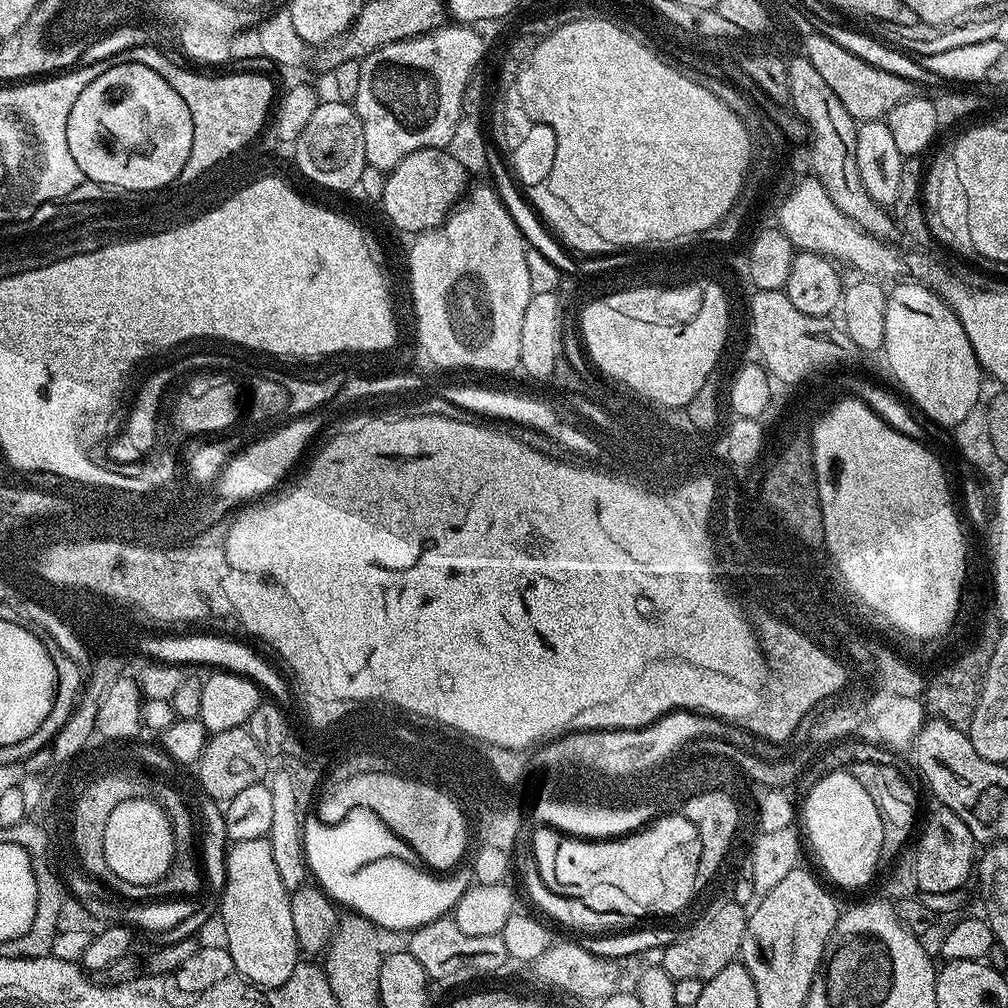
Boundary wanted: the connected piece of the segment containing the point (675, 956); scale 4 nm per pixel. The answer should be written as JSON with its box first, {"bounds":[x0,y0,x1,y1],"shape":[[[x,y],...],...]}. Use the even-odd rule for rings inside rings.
{"bounds":[659,904,748,982],"shape":[[[716,904],[708,912],[700,924],[689,928],[691,935],[679,942],[666,945],[659,953],[659,967],[666,970],[666,974],[675,982],[682,978],[698,978],[699,980],[709,980],[714,978],[721,970],[726,970],[726,966],[737,963],[740,947],[748,936],[747,928],[743,927],[743,917],[740,909],[732,904]]]}

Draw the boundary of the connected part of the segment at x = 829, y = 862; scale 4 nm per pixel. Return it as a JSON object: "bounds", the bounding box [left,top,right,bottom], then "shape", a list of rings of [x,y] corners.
{"bounds":[803,770,884,888],"shape":[[[841,770],[839,772],[831,772],[830,774],[826,774],[821,778],[821,780],[816,783],[809,792],[806,793],[806,795],[803,797],[804,799],[804,832],[803,835],[806,837],[808,835],[808,840],[810,843],[812,843],[812,848],[814,851],[816,851],[816,856],[818,859],[820,859],[820,864],[822,867],[824,867],[824,872],[826,875],[829,876],[830,879],[833,880],[834,883],[837,884],[838,887],[840,888],[864,888],[867,886],[868,883],[871,882],[872,880],[872,875],[875,874],[876,872],[876,867],[880,866],[882,864],[882,861],[880,859],[880,851],[882,850],[882,838],[884,837],[884,827],[882,826],[882,818],[880,817],[880,811],[878,810],[878,806],[874,806],[874,798],[870,798],[870,794],[866,794],[865,788],[862,786],[862,782],[858,782],[858,778],[854,778],[851,774],[851,771],[848,770]]]}

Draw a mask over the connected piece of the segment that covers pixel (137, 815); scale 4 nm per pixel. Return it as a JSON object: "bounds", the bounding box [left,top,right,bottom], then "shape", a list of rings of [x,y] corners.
{"bounds":[104,798,174,884],"shape":[[[121,798],[113,804],[106,818],[104,853],[114,876],[135,884],[158,882],[174,858],[172,823],[167,813],[151,798]]]}

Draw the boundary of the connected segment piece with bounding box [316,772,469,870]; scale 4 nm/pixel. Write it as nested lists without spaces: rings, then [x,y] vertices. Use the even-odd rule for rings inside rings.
[[[394,772],[364,773],[348,778],[340,790],[325,792],[316,808],[316,816],[325,826],[338,823],[350,810],[362,807],[373,811],[398,839],[408,843],[429,869],[451,870],[465,859],[469,821],[466,816],[456,816],[454,802],[447,800],[446,794],[432,792],[431,786],[412,784],[407,775]]]

